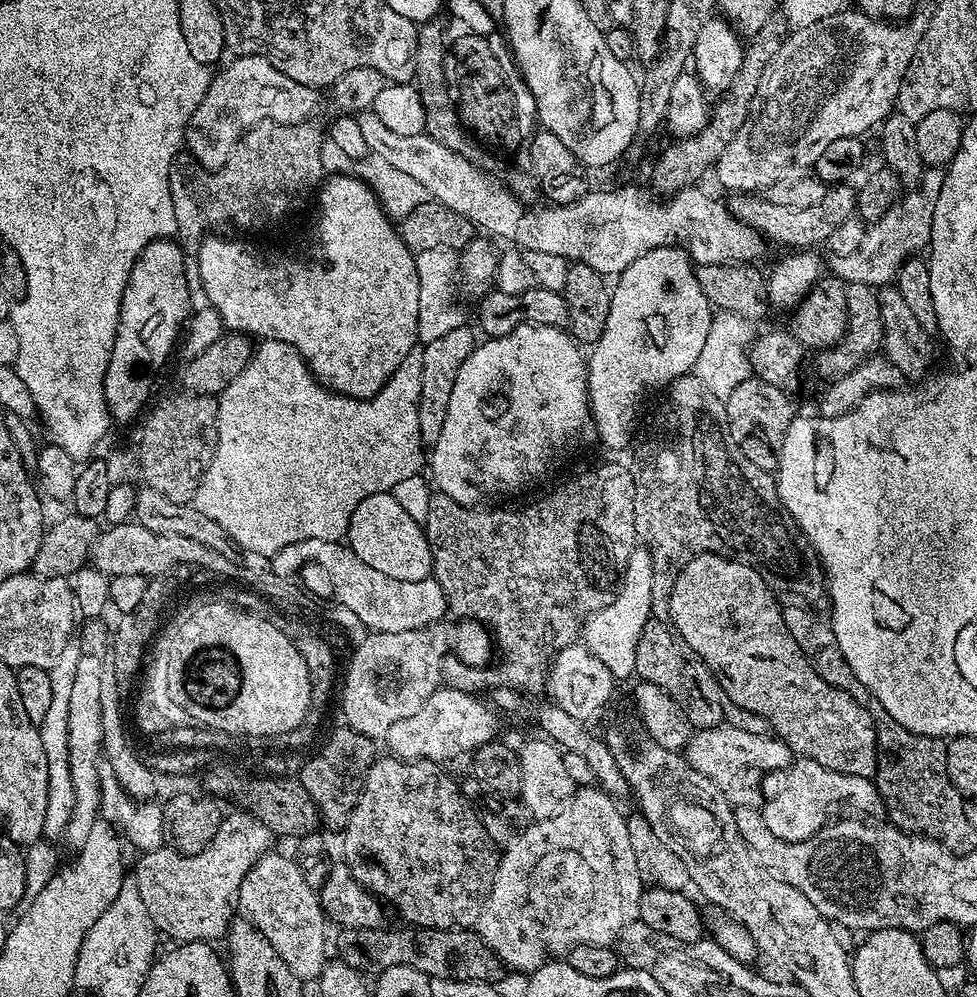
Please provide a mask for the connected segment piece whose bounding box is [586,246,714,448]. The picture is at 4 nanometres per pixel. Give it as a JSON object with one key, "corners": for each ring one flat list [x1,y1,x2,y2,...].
{"corners":[[679,246,655,248,642,254,615,277,610,291,612,297,606,330,602,330,602,338,591,345,586,360,588,403,592,406,592,421,596,424,596,440,608,448,624,448,632,440,636,411,644,395,655,388,663,389,679,376,687,376,695,369,698,354,702,354,702,346,706,346,706,334,710,334,714,312,706,294,702,294,693,261]]}

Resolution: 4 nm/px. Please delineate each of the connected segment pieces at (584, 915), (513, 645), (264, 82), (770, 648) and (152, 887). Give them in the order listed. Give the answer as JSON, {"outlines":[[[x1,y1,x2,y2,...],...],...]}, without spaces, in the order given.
{"outlines":[[[577,787,571,799,558,809,554,815,545,820,536,820,529,823,528,827,513,839,517,840,508,849,503,849,500,865,496,867,496,873,494,874,492,888,488,891,488,896,484,900,482,914,474,926,474,931,480,935,482,942,486,942,486,946,490,946,490,950,494,950,494,954,498,954,498,958,504,963,505,969,512,971,513,968,516,972,531,974,546,963,551,957,548,956,551,952,564,954,576,944,615,945,620,939,622,930,626,926,630,926,633,920,639,917,640,894,642,891,640,871,638,870,638,862,634,862,634,850,630,846,630,830,628,829,625,813,620,813,616,809,616,805,618,805,617,801,601,791,599,787]],[[604,464,601,468,592,468,581,476,573,478,569,484,553,490,549,496,541,498,537,504,528,504,525,508,492,508,496,506,477,506,467,508,454,498,433,494,430,498,430,510,426,514,426,522,423,530,428,538,430,550,433,554,433,566,431,575,442,586,442,590,450,597,450,612,453,617,466,620,476,620,479,624,489,629,494,637,495,647,498,649,498,656,504,661,500,664,500,672,493,666,483,668,469,668,467,666,459,669,459,676,466,676,472,682,458,682,458,690,462,686,463,692,473,694,483,693,483,688,492,690,499,685,509,685,512,688,524,692,544,692,546,681,549,679,549,665,553,657,568,644,573,643,581,635,585,620,593,616,598,610,610,606,614,598,620,592,620,586,624,579,628,555,633,550,633,541,637,539,634,522,634,482,631,481,629,469,623,464]],[[237,56,229,59,229,64,219,73,213,75,206,94,193,107,192,117,186,122,184,138,186,148,192,151,199,167,204,170,215,170,223,166,232,151,232,147,246,135,255,124,264,120,273,120,283,124,300,124,309,119,319,102,321,93,310,86,302,86,302,82,294,82,294,78,286,78,282,70,275,68,265,56]],[[702,553,691,557,690,560,684,563,674,582,673,592,670,594,669,621,685,649,691,655,698,657,712,671,712,676,718,682,720,691,726,697,727,703,736,704,745,713,753,712,754,715,761,716,773,728,769,729,774,733,776,739,786,744,788,749,797,757,818,762,818,766,826,766,826,770,838,770,838,774,854,774,861,778,875,777,876,734,872,713,868,711,863,703,859,704,855,700,854,697,856,696,851,691,844,691,830,685,829,682,823,681,814,672,806,654,799,648,798,642,794,642,794,638,791,637,790,631,786,628,777,594,760,577,757,569,752,568,750,565,744,565,742,562,733,560,730,557,720,556,718,553]],[[232,810,229,816,227,813,221,819,218,834,214,834,210,846,206,846,206,850,202,850,198,854,186,856,171,846,161,846,145,851,141,855,144,857,136,864,134,881,142,896,142,901,146,905,147,913,153,919,157,933,164,935,165,932,172,942,223,941,238,912,242,882,248,871,273,847,272,840,274,841,274,833,255,816,243,810]]]}

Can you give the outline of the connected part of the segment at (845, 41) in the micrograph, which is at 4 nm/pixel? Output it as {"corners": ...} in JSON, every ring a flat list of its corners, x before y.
{"corners":[[845,10,834,14,830,18,822,18,822,22,814,22,814,26,795,29,782,42,778,54,774,54,774,58,770,58,766,70,762,70,762,82,758,82,754,102,750,102,750,114,746,118,746,122,742,122,742,128,738,130,738,134,734,134,730,146,726,146,722,158,714,165,714,176,720,179,721,186,733,188,730,190,736,194,756,194,761,191,759,188,771,189,785,170,799,165,803,161,800,159,803,158,804,151,807,148,810,150,809,153,815,157,822,154,822,150,826,150,826,146,830,146,830,142,834,142,837,138,863,137,864,132,870,131,872,127,873,131,877,126,883,124,884,119,893,115,896,108,896,99,898,98,898,90,902,86,902,78,910,66,910,58,914,58,914,50,918,50,918,42,922,42,922,34,926,34,928,17,929,13,927,11,917,10,911,16,899,22,889,22,875,16,867,16,859,10]]}

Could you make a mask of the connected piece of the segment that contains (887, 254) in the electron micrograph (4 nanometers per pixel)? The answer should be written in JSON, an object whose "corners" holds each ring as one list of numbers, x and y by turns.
{"corners":[[940,166,925,167,922,178,915,188,905,191,899,200,882,214,882,218,871,221,865,227,862,246,854,254,832,256,831,275,838,277,845,284,862,282,877,290,891,285,896,279,898,270,908,260,923,253,932,243,934,226,934,206,942,190,945,169]]}

